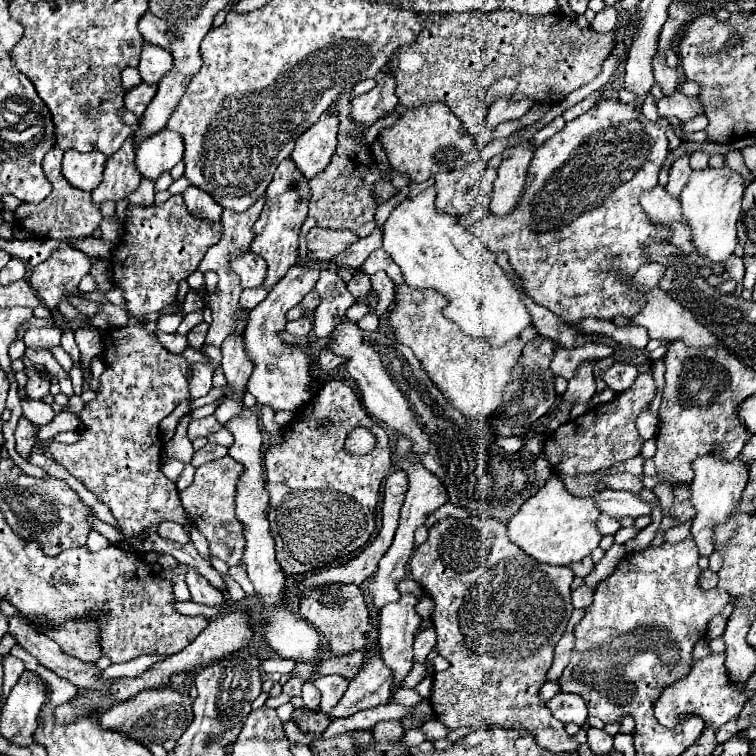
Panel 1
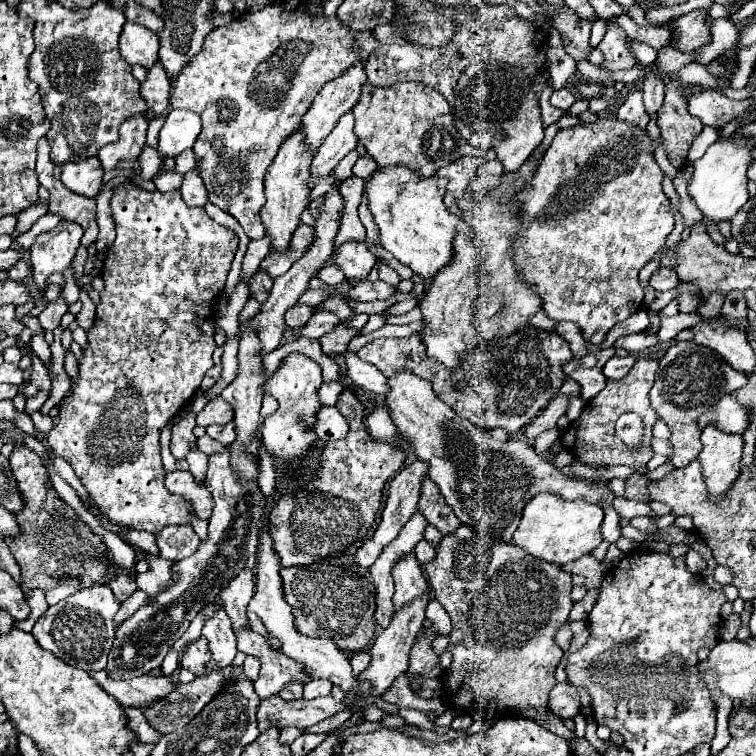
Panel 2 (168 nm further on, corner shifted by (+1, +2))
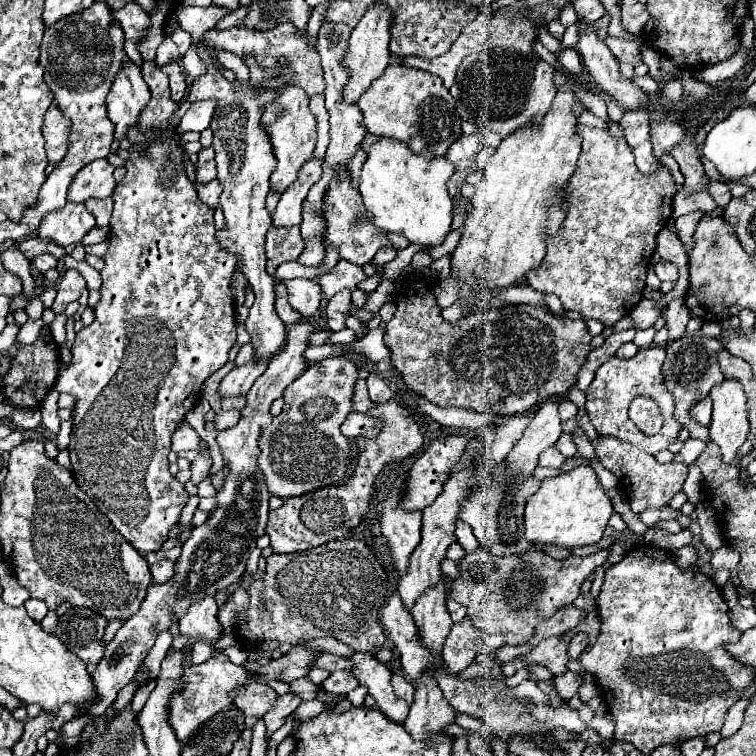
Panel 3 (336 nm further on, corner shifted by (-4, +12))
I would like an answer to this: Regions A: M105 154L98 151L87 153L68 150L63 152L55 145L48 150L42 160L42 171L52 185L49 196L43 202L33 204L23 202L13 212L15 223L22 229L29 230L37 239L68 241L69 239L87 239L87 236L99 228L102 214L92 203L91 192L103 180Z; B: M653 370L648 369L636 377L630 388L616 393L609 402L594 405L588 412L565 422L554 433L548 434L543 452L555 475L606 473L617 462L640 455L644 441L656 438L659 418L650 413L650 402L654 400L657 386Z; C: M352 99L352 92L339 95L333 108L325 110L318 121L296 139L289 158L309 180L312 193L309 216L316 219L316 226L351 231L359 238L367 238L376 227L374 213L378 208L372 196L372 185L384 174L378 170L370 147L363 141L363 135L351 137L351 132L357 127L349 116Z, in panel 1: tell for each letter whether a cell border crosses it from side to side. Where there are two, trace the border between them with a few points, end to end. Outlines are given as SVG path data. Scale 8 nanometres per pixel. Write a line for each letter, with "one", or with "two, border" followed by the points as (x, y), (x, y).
A: two, border (63, 152), (60, 173), (72, 186), (90, 192)
B: two, border (648, 411), (643, 411), (636, 419), (637, 431), (644, 440)
C: two, border (333, 107), (339, 119), (335, 152), (327, 166), (309, 181)

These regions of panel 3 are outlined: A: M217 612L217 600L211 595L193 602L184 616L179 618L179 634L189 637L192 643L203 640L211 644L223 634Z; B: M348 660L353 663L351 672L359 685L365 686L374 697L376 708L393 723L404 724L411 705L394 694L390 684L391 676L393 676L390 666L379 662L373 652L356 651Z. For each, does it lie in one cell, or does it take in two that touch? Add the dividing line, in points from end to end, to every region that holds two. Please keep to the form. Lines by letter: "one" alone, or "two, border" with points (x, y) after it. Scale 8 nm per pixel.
A: one
B: one

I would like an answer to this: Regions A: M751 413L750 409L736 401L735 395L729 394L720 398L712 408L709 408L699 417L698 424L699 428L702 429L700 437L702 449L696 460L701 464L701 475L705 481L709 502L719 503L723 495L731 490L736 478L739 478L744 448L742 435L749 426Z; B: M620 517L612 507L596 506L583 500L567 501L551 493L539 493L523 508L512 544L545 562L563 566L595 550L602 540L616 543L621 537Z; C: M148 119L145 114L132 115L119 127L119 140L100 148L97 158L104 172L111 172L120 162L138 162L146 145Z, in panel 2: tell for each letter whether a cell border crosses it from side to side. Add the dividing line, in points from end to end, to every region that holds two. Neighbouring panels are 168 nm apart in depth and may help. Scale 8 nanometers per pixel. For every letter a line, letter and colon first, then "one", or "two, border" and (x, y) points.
A: two, border (702, 429), (706, 425), (712, 424), (727, 433), (741, 435)
B: two, border (602, 507), (603, 519), (599, 527), (602, 539)
C: one

